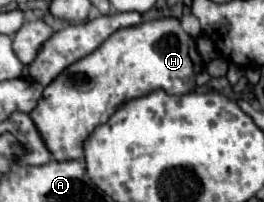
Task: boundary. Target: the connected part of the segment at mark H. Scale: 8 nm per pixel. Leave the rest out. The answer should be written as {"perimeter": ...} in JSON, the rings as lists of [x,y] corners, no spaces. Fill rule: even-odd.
{"perimeter":[[[158,18],[158,20],[142,22],[138,26],[120,28],[110,38],[106,38],[94,52],[76,60],[64,72],[60,72],[44,88],[44,94],[38,100],[38,106],[30,112],[30,118],[38,124],[38,130],[42,132],[46,144],[50,144],[50,152],[54,160],[82,158],[82,144],[86,136],[98,124],[104,124],[118,110],[118,106],[122,106],[126,100],[146,96],[154,90],[164,90],[166,94],[174,94],[174,96],[188,94],[196,86],[196,74],[200,68],[202,68],[202,58],[196,50],[196,40],[182,30],[178,18]]]}

